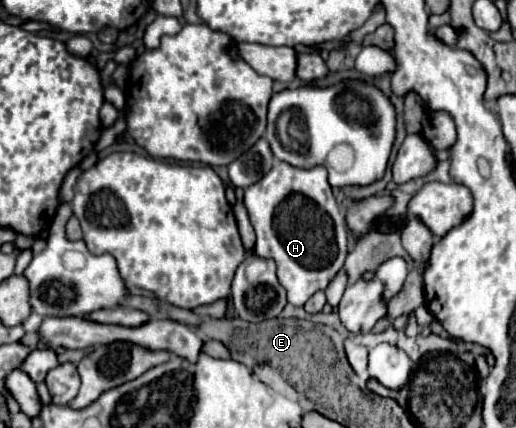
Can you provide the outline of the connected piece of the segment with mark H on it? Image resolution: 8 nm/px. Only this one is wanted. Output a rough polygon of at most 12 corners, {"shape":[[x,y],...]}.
{"shape":[[276,161],[246,189],[254,253],[304,305],[344,267],[324,167]]}

